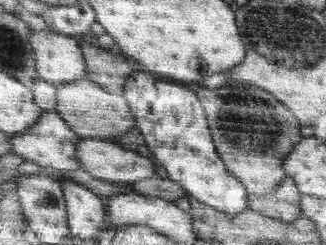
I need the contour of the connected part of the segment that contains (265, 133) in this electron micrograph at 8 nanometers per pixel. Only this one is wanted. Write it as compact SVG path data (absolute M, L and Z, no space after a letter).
M227 83L220 89L202 86L198 95L206 108L212 135L215 136L216 147L219 149L220 155L223 156L232 172L243 180L251 195L264 197L264 195L270 195L278 190L289 177L287 168L284 167L284 161L305 140L302 135L303 124L298 116L287 104L280 101L278 96L262 87L256 87L256 85Z

